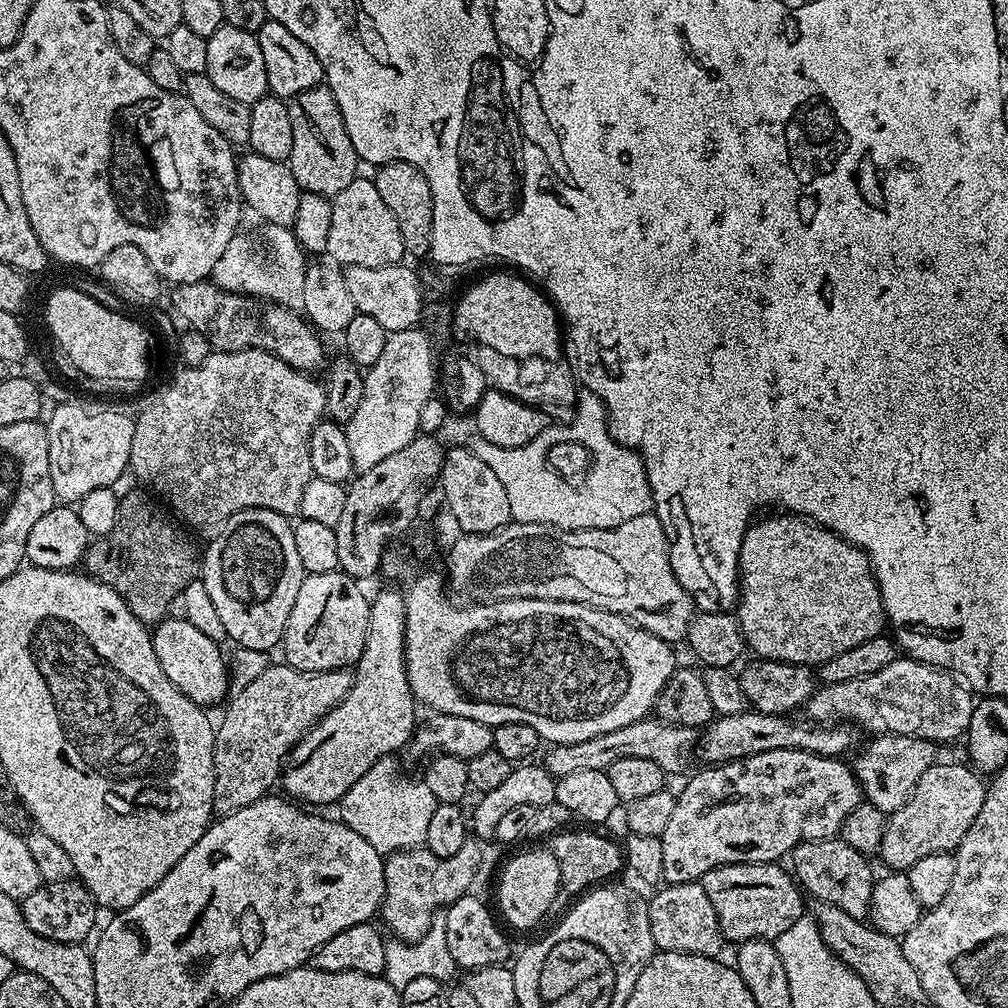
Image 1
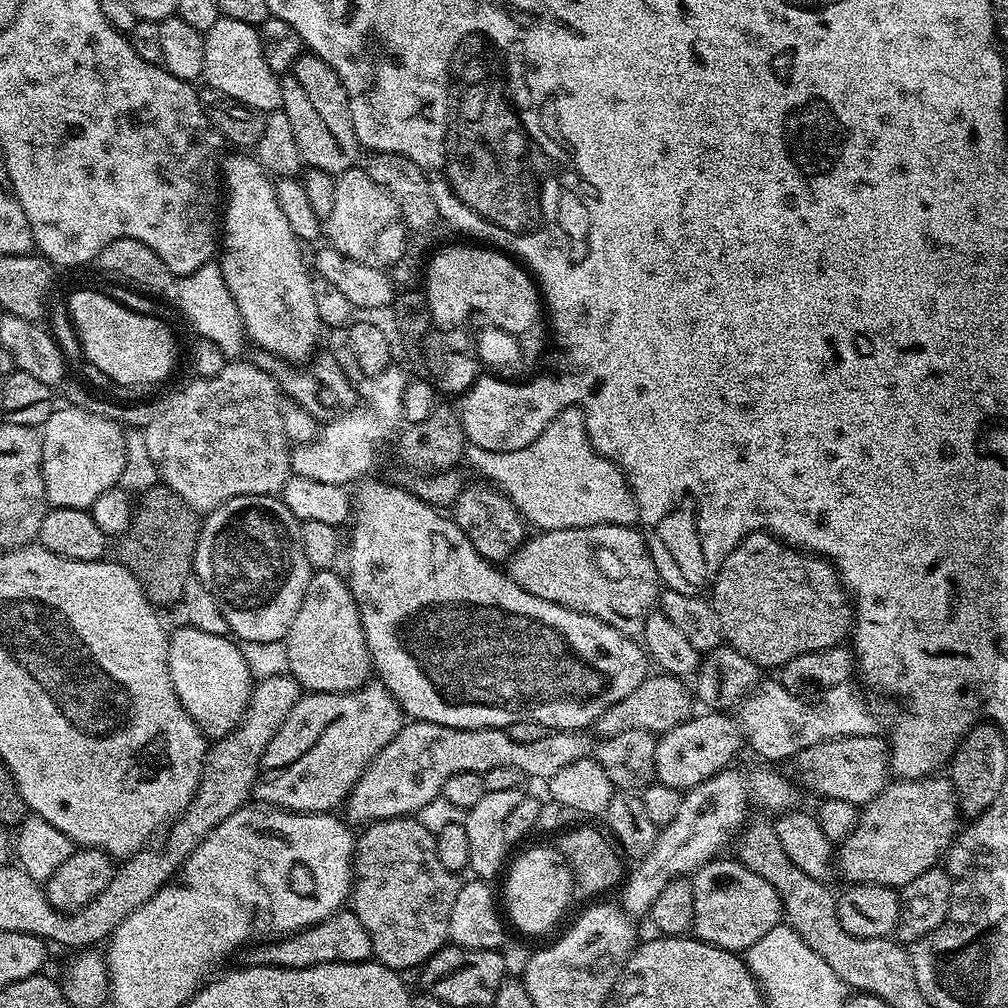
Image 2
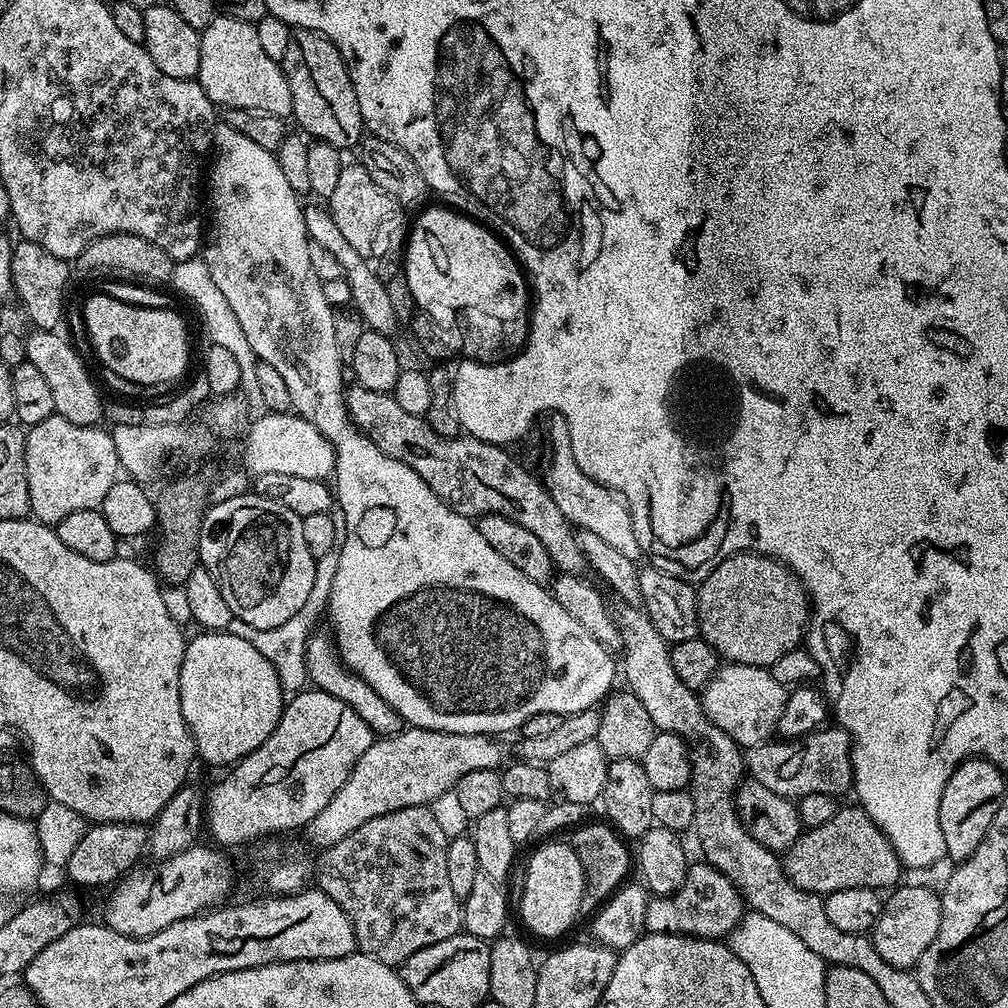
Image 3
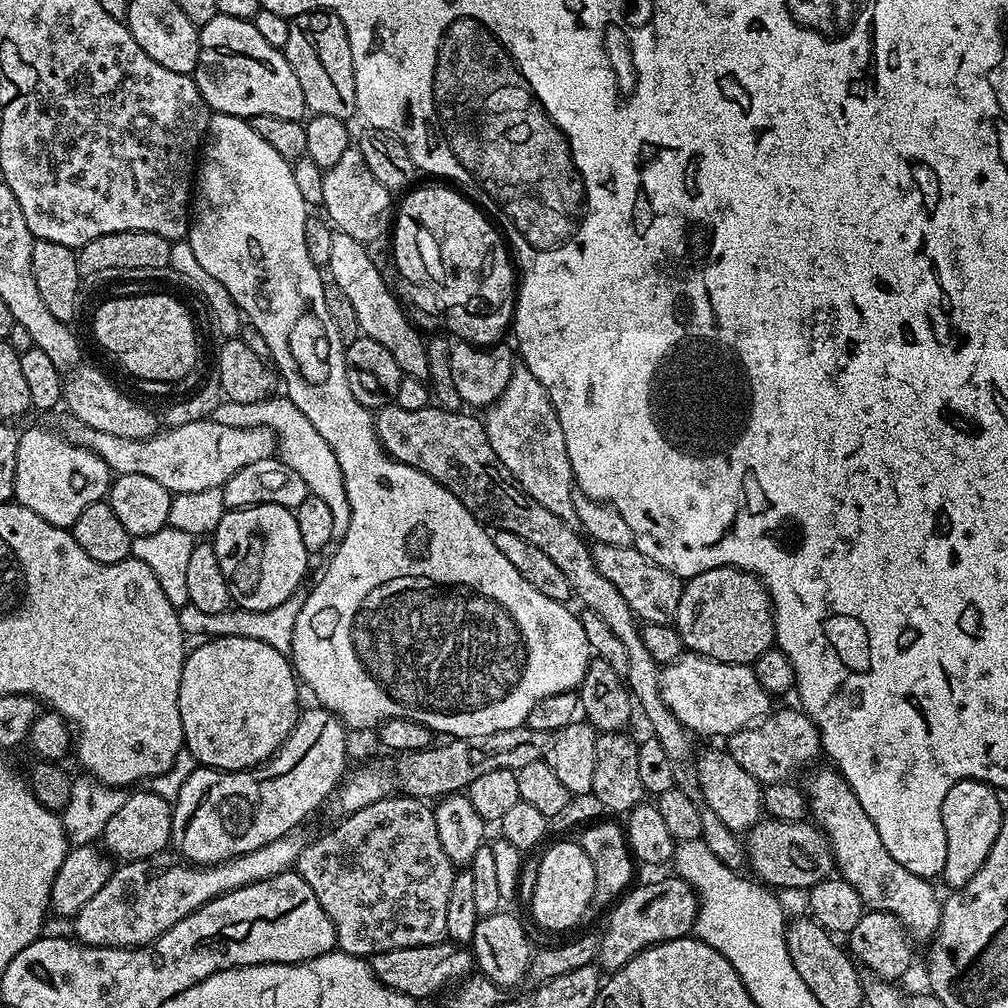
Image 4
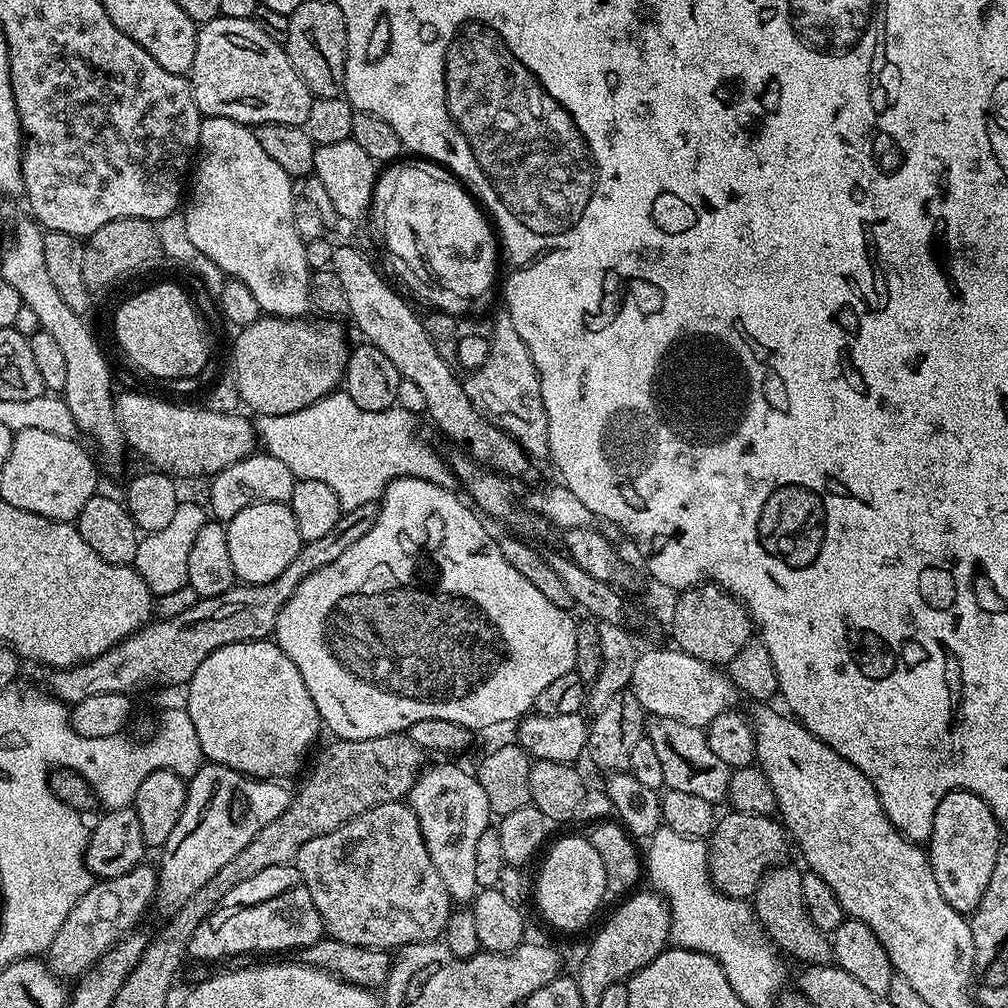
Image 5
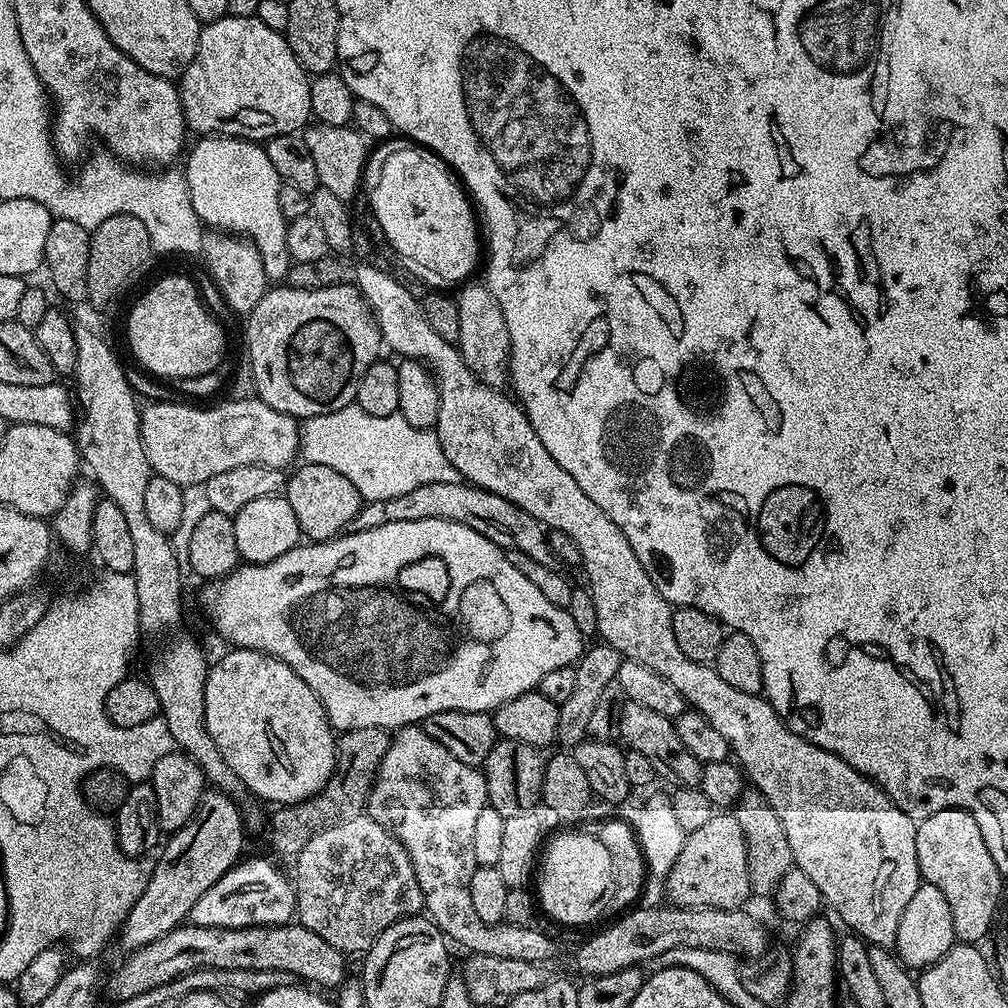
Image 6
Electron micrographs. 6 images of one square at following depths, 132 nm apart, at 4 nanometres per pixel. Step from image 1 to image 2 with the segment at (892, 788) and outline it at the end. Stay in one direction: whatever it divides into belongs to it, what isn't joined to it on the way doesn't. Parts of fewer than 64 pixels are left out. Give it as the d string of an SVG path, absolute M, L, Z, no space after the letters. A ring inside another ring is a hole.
M883 735L838 736L834 740L823 740L795 756L794 765L800 775L799 783L813 788L817 797L829 800L842 798L857 806L869 804L889 783L888 744Z

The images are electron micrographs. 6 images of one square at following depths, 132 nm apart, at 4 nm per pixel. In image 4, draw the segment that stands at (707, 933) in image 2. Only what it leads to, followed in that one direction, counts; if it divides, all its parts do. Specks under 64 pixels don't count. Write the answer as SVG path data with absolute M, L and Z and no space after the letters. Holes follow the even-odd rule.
M669 874L665 880L656 880L653 884L638 884L625 892L607 913L608 929L604 936L599 937L598 964L601 969L615 970L626 966L626 962L630 962L630 958L634 958L639 952L645 952L655 944L667 940L680 940L696 927L700 901L685 880Z

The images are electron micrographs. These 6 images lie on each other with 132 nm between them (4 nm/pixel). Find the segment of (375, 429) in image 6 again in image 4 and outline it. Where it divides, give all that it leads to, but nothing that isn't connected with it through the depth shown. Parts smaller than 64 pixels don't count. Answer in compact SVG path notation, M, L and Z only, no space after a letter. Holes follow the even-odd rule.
M272 396L258 403L242 403L223 399L211 414L212 420L219 422L222 426L246 428L268 428L276 435L277 455L286 466L297 471L306 484L309 495L322 499L333 515L334 540L341 540L350 526L349 499L346 498L344 479L341 467L338 466L337 456L330 449L326 440L322 438L310 420L286 396Z

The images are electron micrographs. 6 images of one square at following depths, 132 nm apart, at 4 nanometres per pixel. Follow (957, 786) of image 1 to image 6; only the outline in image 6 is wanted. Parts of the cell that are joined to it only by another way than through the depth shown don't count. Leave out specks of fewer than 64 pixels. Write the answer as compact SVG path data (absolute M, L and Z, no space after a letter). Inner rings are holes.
M713 814L710 822L687 833L682 854L678 854L678 858L672 863L666 883L668 896L672 899L669 901L677 908L743 909L753 891L750 886L746 838L735 815Z

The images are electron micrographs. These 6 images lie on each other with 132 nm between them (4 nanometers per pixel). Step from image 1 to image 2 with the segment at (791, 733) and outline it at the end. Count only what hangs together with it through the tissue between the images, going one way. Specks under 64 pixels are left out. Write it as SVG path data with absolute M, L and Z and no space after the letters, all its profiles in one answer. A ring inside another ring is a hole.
M708 710L703 713L705 716L699 716L699 714L693 715L689 718L686 722L682 722L678 726L674 726L669 732L663 733L656 741L656 749L654 750L654 770L656 771L656 780L659 783L665 784L666 786L670 786L671 788L678 788L681 790L687 790L689 788L693 788L694 786L698 786L702 782L706 782L711 776L715 776L718 772L723 772L725 768L729 767L733 763L732 760L735 758L736 755L740 752L740 744L742 748L742 733L740 730L739 723L735 719L732 720L730 717L731 715L725 714L723 711L720 710Z

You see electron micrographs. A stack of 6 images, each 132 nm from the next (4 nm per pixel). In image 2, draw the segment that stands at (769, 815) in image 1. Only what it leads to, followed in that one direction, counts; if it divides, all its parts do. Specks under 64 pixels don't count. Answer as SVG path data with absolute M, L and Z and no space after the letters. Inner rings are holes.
M729 766L723 772L716 773L706 782L698 786L687 789L682 795L682 806L678 806L678 814L674 817L674 822L670 822L666 827L659 829L656 834L656 841L650 850L637 864L636 869L627 873L622 887L619 889L620 897L618 903L629 916L639 918L647 917L651 913L654 901L658 894L666 890L666 886L672 880L691 877L692 873L697 872L703 864L708 864L721 855L724 847L729 847L730 841L743 829L746 821L749 819L748 803L756 796L756 804L760 808L765 808L768 812L783 814L789 810L795 809L796 788L797 785L787 780L780 772L775 772L775 767L760 766L764 768L752 768L749 772L743 772L737 766Z

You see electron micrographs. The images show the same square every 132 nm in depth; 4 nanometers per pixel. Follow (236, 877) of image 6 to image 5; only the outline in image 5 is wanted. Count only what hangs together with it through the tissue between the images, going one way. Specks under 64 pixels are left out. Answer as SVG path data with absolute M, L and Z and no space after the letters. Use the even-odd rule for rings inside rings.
M292 864L270 866L270 870L262 870L262 874L254 874L254 878L246 878L246 882L238 882L234 890L224 899L219 908L206 918L194 930L194 938L190 938L188 956L197 956L200 960L224 960L227 956L248 956L251 952L292 952L317 944L325 935L324 923L314 906L314 898L310 898L310 890L306 890L306 882L302 882L302 874Z

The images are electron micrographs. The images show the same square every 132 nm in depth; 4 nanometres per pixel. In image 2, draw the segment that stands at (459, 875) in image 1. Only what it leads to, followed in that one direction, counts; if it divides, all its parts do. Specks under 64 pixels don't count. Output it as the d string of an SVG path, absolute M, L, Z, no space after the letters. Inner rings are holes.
M395 816L392 820L373 820L355 837L356 851L352 858L354 887L350 897L350 911L362 922L370 934L372 955L387 968L419 969L439 948L449 943L450 909L458 898L461 881L457 873L446 870L438 862L436 833L420 824L416 818Z

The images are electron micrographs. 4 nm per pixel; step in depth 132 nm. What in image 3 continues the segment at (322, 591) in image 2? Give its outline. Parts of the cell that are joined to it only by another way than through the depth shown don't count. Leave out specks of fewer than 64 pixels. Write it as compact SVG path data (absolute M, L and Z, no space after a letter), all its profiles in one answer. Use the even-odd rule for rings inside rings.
M312 634L309 637L305 650L305 664L311 687L346 702L346 706L350 706L350 710L354 710L354 714L358 714L358 718L362 718L362 722L366 722L366 726L370 726L377 737L393 736L404 731L406 725L398 710L394 710L394 706L390 706L390 702L386 702L386 698L382 698L382 694L378 694L378 690L374 690L370 682L363 680L357 672L345 668L340 652L336 649L335 639L328 634L318 635Z

